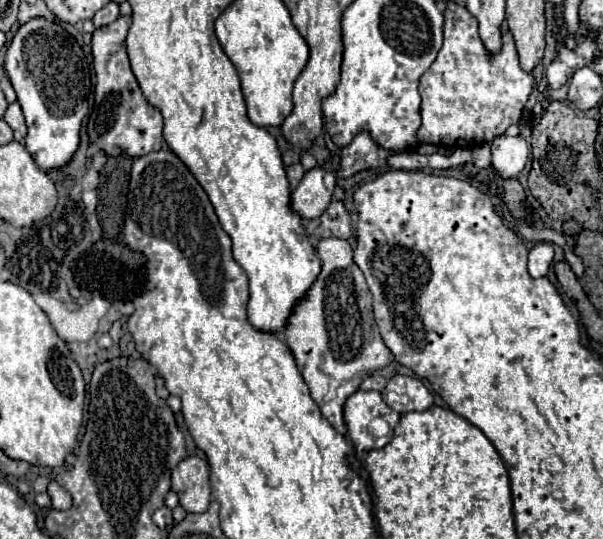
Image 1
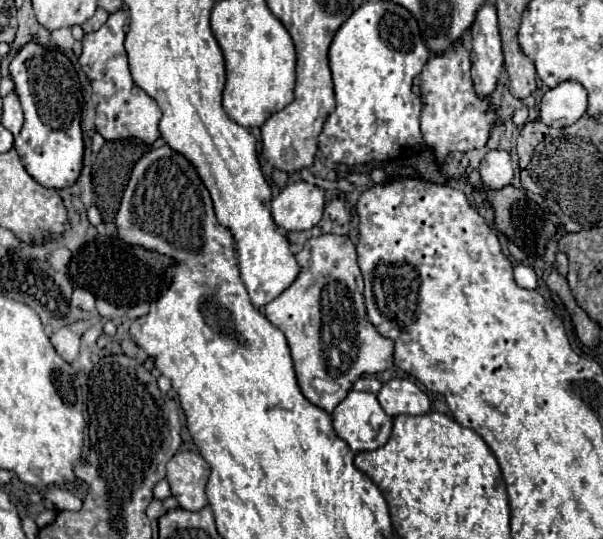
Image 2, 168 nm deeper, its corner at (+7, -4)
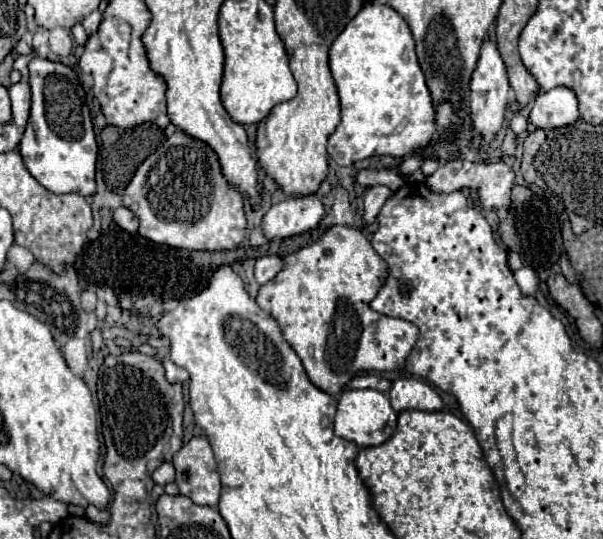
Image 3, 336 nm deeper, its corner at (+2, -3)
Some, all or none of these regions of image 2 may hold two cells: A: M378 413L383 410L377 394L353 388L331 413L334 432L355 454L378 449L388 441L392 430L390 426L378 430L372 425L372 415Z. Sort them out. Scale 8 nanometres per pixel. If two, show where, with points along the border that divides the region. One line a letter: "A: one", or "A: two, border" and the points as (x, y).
A: one

